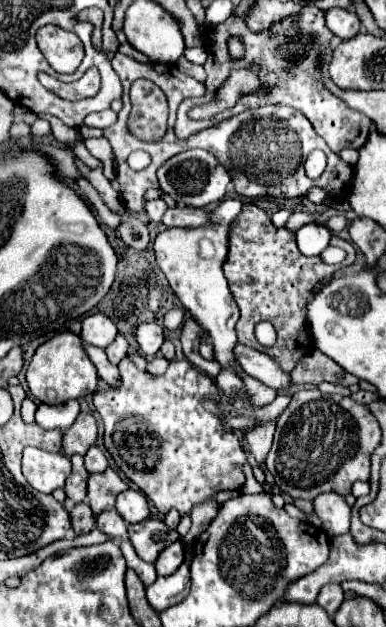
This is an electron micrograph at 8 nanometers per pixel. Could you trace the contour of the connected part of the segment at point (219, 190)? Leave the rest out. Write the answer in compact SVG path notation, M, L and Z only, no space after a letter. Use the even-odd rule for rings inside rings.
M190 149L168 159L158 171L158 181L160 181L160 189L168 193L174 201L184 203L188 207L210 207L212 203L224 199L232 177L212 153L204 149Z

